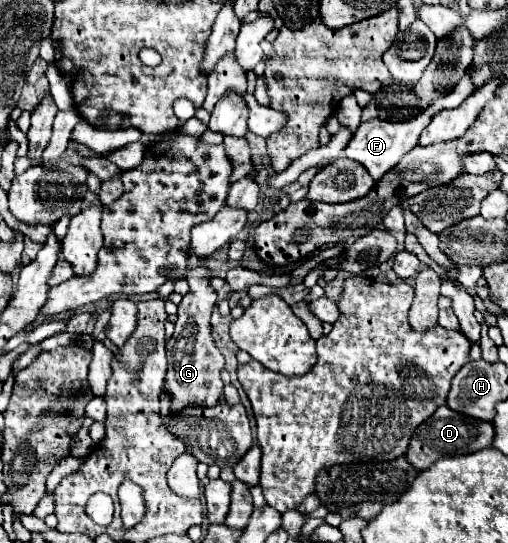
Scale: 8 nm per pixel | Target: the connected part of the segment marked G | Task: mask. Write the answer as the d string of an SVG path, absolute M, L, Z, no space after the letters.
M200 257L198 265L188 269L186 281L190 291L184 295L182 303L178 305L178 321L174 335L166 343L168 355L168 373L164 389L172 395L172 413L180 413L186 405L216 405L222 399L222 381L220 371L224 369L224 357L216 349L212 335L210 335L210 315L216 305L216 291L212 287L212 269L204 263L208 257Z

